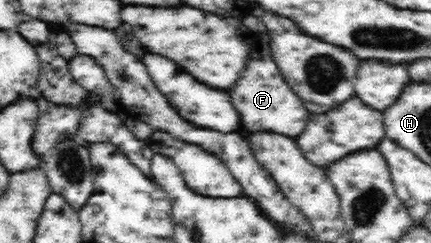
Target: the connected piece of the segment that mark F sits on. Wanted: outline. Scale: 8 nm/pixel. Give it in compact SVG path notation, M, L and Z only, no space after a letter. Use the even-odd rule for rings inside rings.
M259 41L253 48L253 56L249 56L249 68L245 68L245 76L229 88L229 96L233 96L233 104L237 104L237 112L245 128L249 130L269 130L285 136L299 136L309 120L309 112L303 107L302 100L285 84L279 67L272 60L269 44Z

